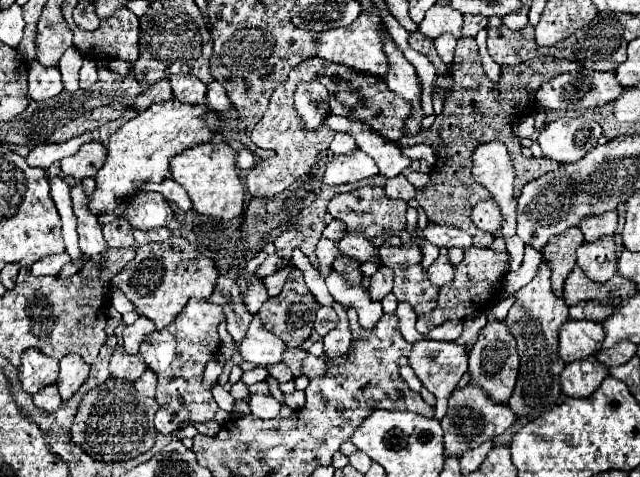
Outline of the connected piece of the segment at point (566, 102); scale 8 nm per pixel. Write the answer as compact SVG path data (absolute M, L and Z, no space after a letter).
M576 69L570 73L562 73L548 83L544 83L536 91L536 103L544 109L564 109L564 111L576 111L576 109L588 109L588 107L598 107L614 101L622 93L622 85L616 81L612 71L600 73L600 71L590 71L590 69Z

